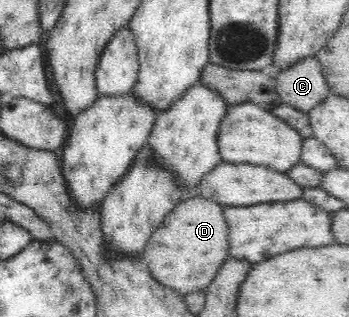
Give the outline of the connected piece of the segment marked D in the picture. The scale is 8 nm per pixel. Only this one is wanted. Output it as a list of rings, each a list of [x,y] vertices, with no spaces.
[[[194,195],[175,206],[154,230],[142,255],[149,273],[159,284],[181,296],[206,292],[229,256],[228,226],[221,208],[216,202]]]

